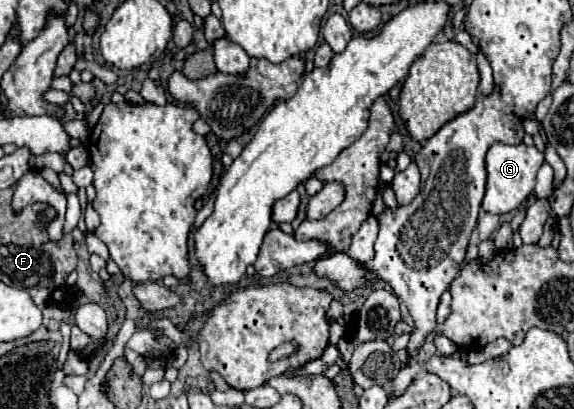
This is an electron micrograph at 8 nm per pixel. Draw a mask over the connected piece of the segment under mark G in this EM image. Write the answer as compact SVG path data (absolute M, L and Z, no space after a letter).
M493 144L487 152L485 162L487 162L487 192L483 198L483 210L491 214L507 214L525 206L527 200L533 196L537 180L535 176L537 170L543 166L545 158L543 152L537 150L537 146Z

